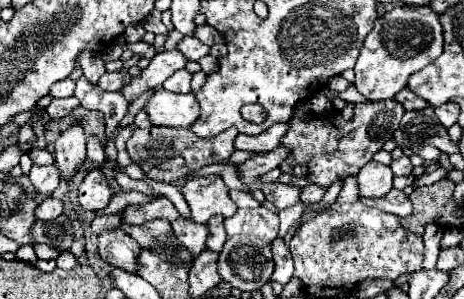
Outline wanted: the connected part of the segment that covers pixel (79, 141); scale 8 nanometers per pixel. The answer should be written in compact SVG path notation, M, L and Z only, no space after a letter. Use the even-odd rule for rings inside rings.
M72 124L66 132L62 132L54 144L54 158L60 178L70 182L78 170L78 166L86 160L86 134L80 124Z

